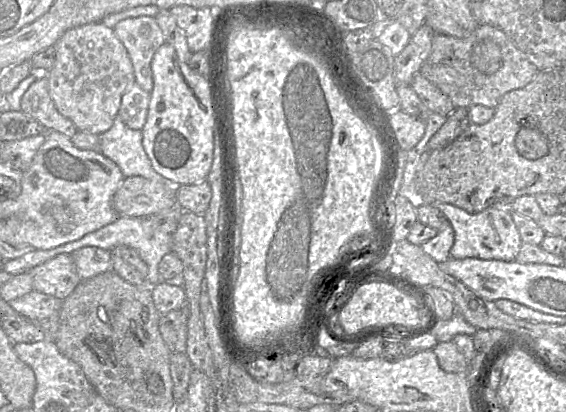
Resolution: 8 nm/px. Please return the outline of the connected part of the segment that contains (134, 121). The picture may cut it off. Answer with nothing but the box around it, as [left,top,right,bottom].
[118,82,150,130]

